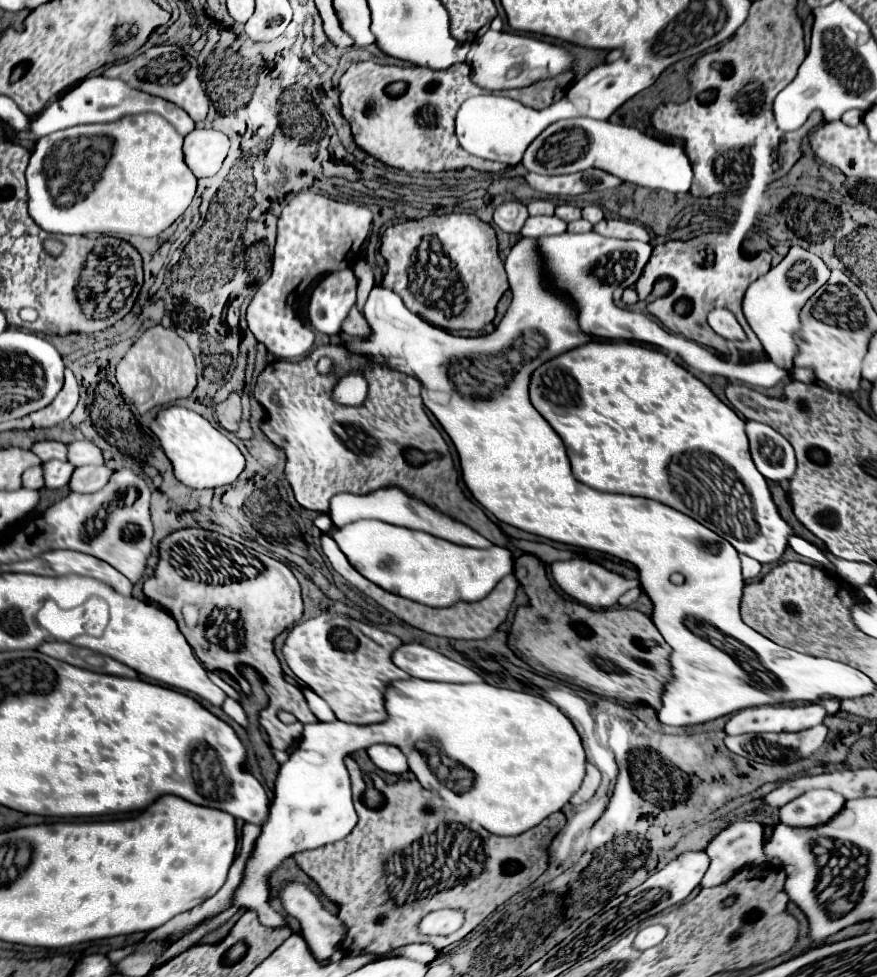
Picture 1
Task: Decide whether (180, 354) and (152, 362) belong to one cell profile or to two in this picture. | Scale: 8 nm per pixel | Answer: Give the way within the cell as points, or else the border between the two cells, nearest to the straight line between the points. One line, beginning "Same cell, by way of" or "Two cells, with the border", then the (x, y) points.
Same cell, by way of (166, 358)

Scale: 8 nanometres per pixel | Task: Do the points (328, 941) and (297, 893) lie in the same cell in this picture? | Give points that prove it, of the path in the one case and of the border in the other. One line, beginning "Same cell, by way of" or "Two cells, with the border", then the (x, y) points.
Same cell, by way of (308, 916)

